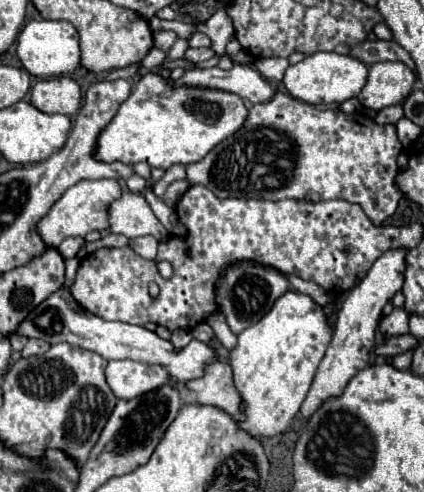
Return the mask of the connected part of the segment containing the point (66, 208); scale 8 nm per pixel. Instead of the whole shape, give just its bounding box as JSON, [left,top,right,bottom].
[35,180,121,248]

